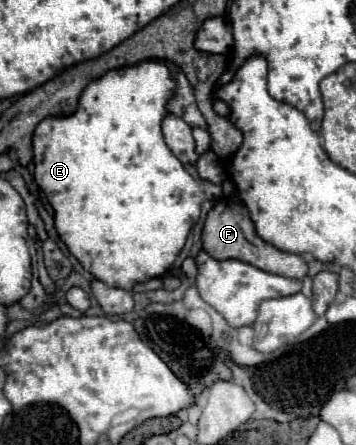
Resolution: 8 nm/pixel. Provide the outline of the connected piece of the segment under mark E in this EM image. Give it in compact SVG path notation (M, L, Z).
M146 59L92 81L72 115L46 117L34 131L34 179L54 207L58 237L86 271L110 287L132 291L138 283L162 277L198 221L202 201L218 201L223 196L221 185L194 179L164 143L162 119L170 113L168 101L176 91L174 71L164 61Z

